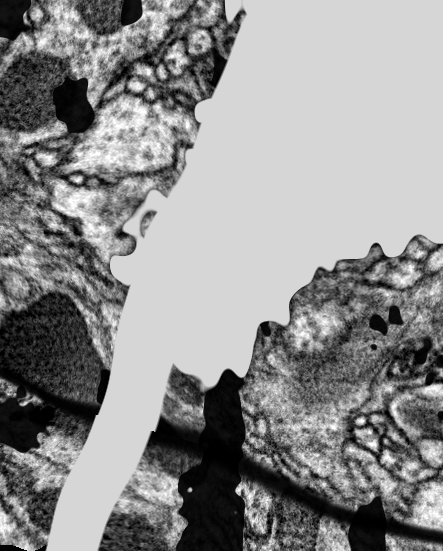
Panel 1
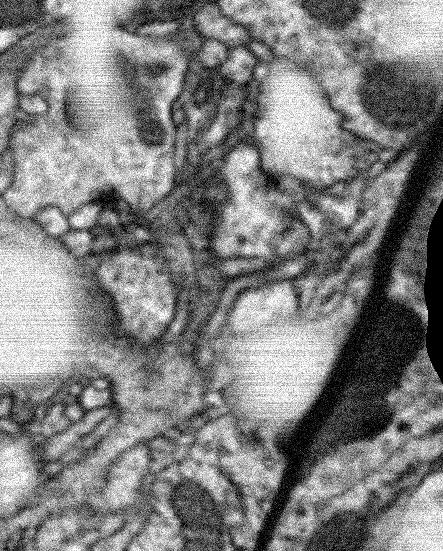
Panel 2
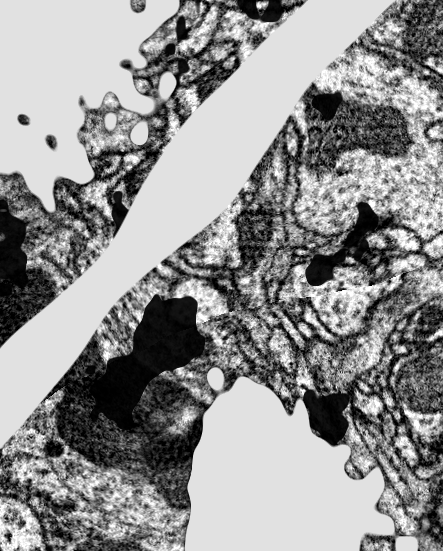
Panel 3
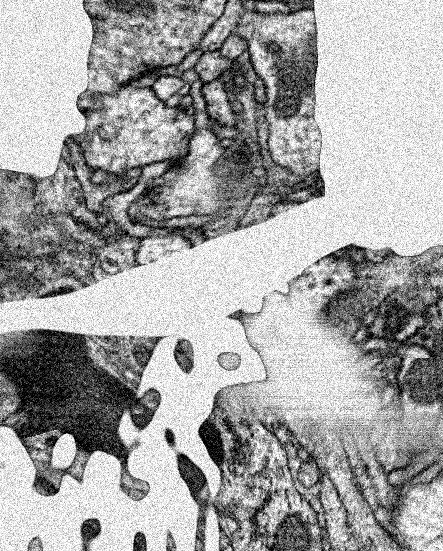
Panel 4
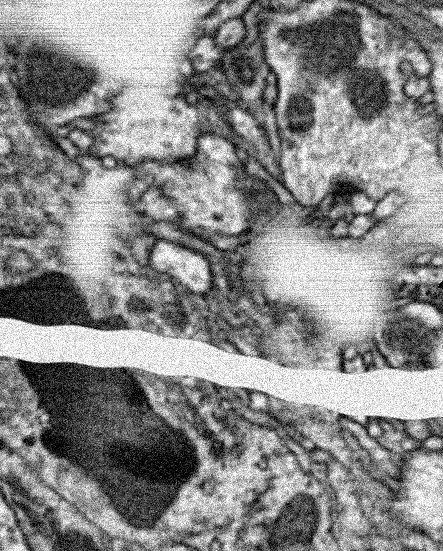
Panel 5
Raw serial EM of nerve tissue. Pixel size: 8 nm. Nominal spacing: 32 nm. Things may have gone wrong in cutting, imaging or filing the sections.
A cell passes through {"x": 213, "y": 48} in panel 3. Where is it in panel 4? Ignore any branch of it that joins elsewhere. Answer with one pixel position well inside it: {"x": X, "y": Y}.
{"x": 233, "y": 47}

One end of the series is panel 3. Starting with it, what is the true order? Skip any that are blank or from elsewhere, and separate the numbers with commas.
3, 4, 2, 5, 1

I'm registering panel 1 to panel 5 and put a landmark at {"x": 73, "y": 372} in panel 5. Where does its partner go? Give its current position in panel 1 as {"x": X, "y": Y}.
{"x": 55, "y": 365}

